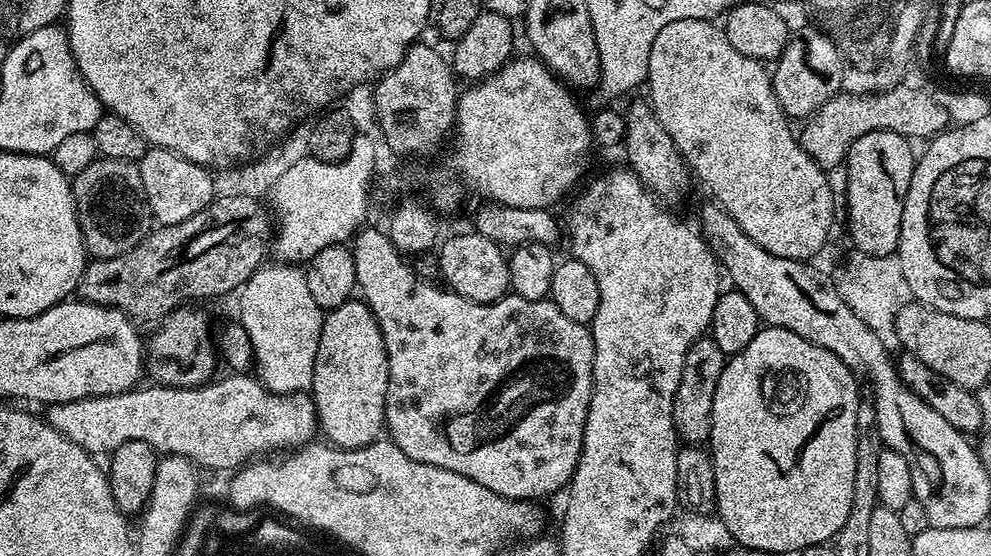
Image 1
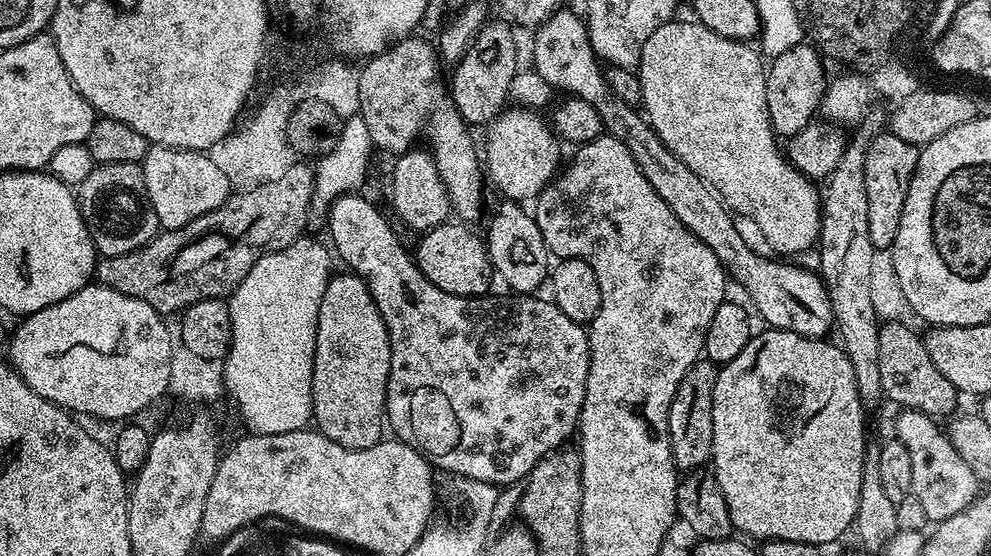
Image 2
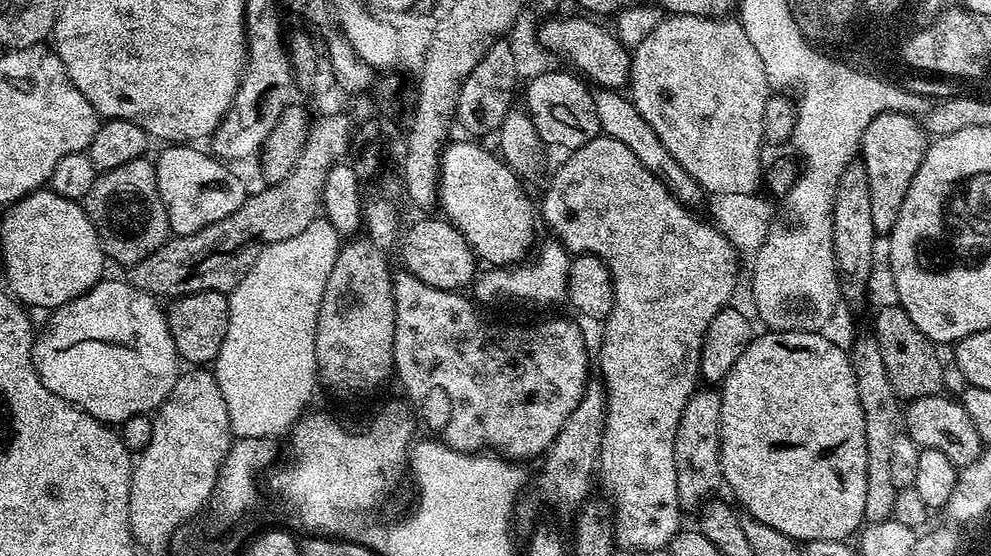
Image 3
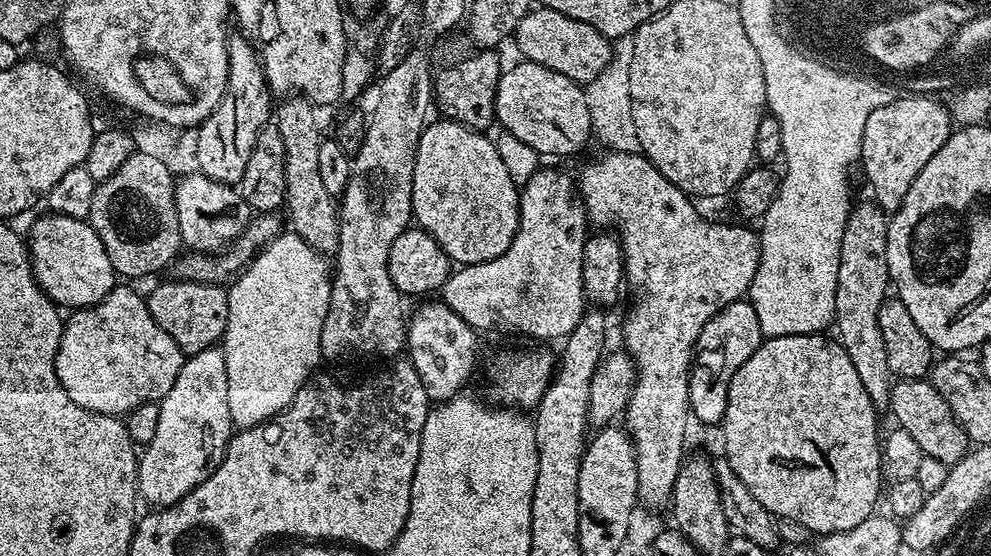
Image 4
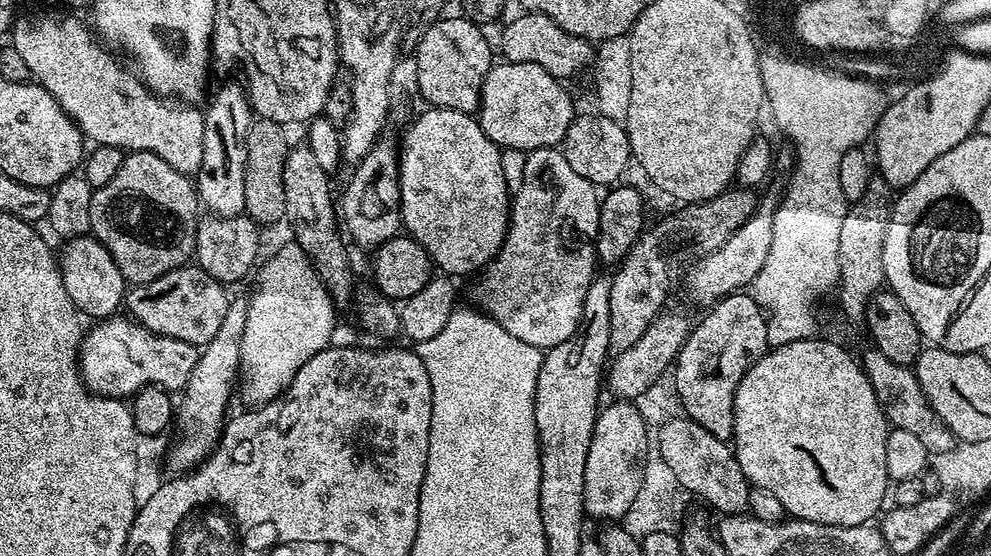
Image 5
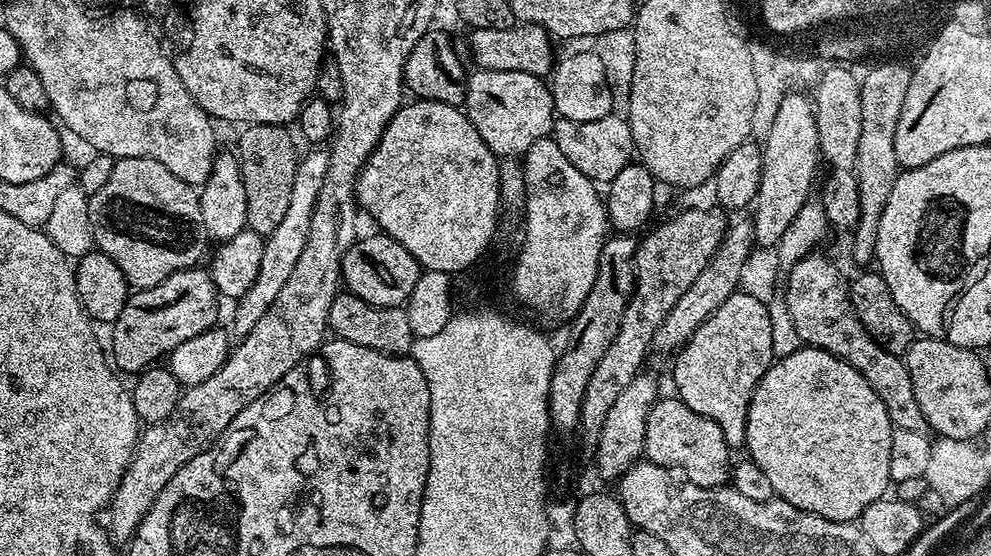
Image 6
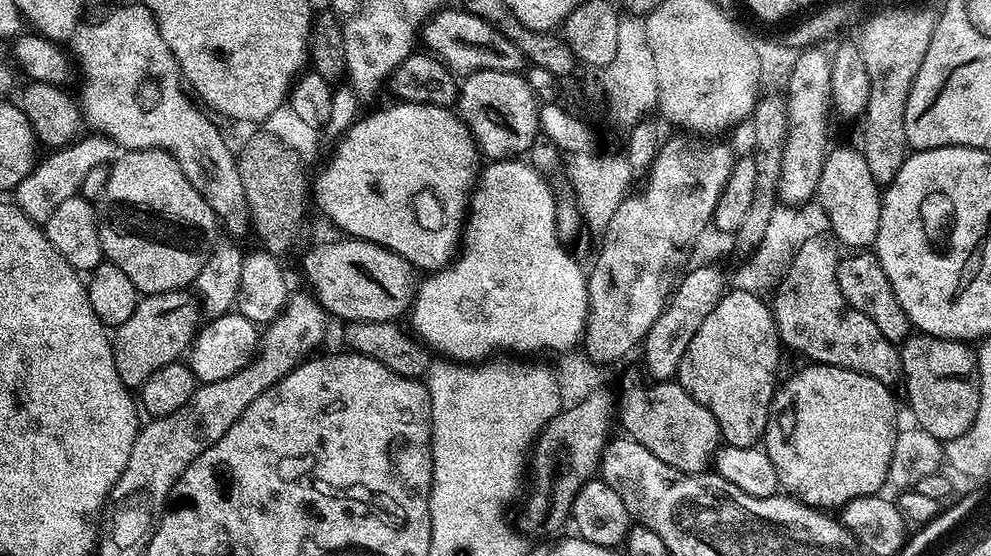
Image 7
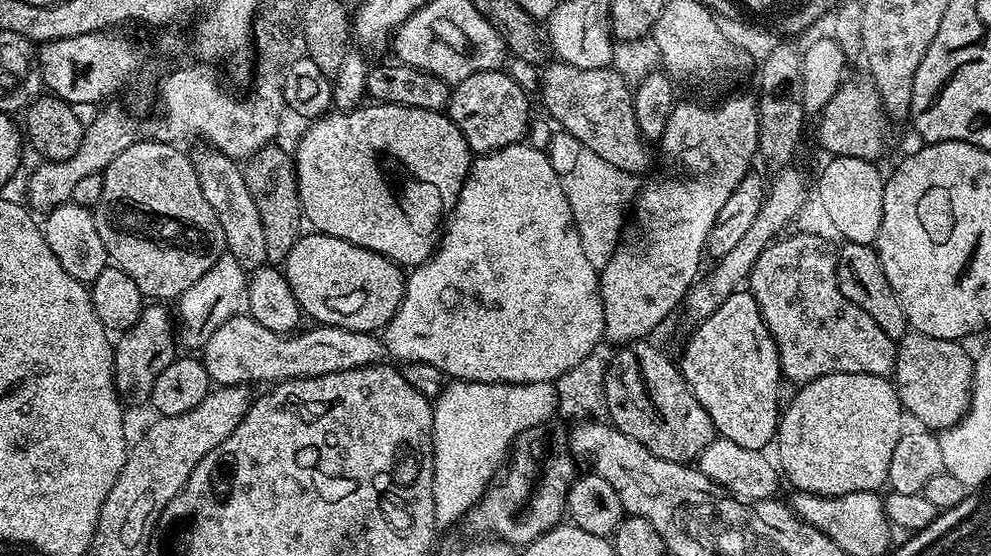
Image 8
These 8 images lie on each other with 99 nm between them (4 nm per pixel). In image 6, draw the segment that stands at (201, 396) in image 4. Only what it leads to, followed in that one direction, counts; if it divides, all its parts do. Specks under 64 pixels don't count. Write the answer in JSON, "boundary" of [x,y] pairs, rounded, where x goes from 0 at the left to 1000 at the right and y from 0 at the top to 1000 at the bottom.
{"boundary":[[[319,263],[302,282],[299,311],[297,313],[297,336],[293,342],[293,372],[289,387],[285,390],[285,401],[272,423],[266,426],[266,448],[264,450],[264,478],[260,482],[260,500],[256,504],[256,514],[248,529],[237,541],[234,561],[233,595],[239,597],[239,606],[245,608],[260,586],[261,576],[270,563],[270,556],[279,545],[285,514],[289,514],[289,500],[297,493],[297,477],[301,473],[301,462],[305,459],[305,442],[309,442],[313,421],[313,392],[319,376],[321,363],[321,342],[325,342],[325,326],[329,320],[329,306],[333,300],[332,268],[327,263]]]}

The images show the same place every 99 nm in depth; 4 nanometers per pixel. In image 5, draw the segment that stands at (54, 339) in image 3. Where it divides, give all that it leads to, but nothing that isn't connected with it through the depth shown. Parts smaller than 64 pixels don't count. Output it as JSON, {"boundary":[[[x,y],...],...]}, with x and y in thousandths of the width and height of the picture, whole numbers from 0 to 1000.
{"boundary":[[[125,565],[110,568],[92,586],[94,590],[90,588],[85,599],[79,635],[81,682],[85,685],[90,705],[95,705],[99,712],[132,716],[139,701],[158,691],[160,698],[166,698],[170,705],[178,709],[186,698],[192,673],[196,673],[196,658],[202,642],[202,626],[197,619],[155,601]]]}

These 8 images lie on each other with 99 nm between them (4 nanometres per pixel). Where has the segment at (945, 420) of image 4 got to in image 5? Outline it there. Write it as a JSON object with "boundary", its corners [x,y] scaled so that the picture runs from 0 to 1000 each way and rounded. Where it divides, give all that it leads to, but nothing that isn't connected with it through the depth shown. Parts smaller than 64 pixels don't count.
{"boundary":[[[876,622],[872,640],[870,638],[870,660],[876,673],[878,694],[886,723],[892,732],[892,748],[900,770],[914,773],[925,784],[930,793],[930,802],[934,802],[937,822],[952,817],[967,797],[959,766],[955,766],[955,759],[951,759],[951,752],[942,745],[938,723],[934,723],[934,709],[930,709],[930,694],[924,685],[924,671],[919,660],[898,651],[894,637],[890,637],[882,622]]]}

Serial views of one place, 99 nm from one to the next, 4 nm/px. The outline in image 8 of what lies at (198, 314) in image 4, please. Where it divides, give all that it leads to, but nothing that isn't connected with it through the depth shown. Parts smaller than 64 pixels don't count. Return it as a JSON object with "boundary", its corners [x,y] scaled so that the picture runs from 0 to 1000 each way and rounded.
{"boundary":[[[157,543],[150,545],[146,552],[145,563],[139,572],[139,579],[135,579],[135,586],[128,590],[116,613],[113,637],[113,685],[117,689],[118,707],[126,728],[148,728],[153,718],[155,687],[159,687],[159,673],[163,673],[163,665],[168,665],[168,658],[172,658],[172,651],[178,646],[180,638],[180,613],[176,595],[176,576],[173,567],[170,570],[170,561],[165,554],[169,552]]]}

